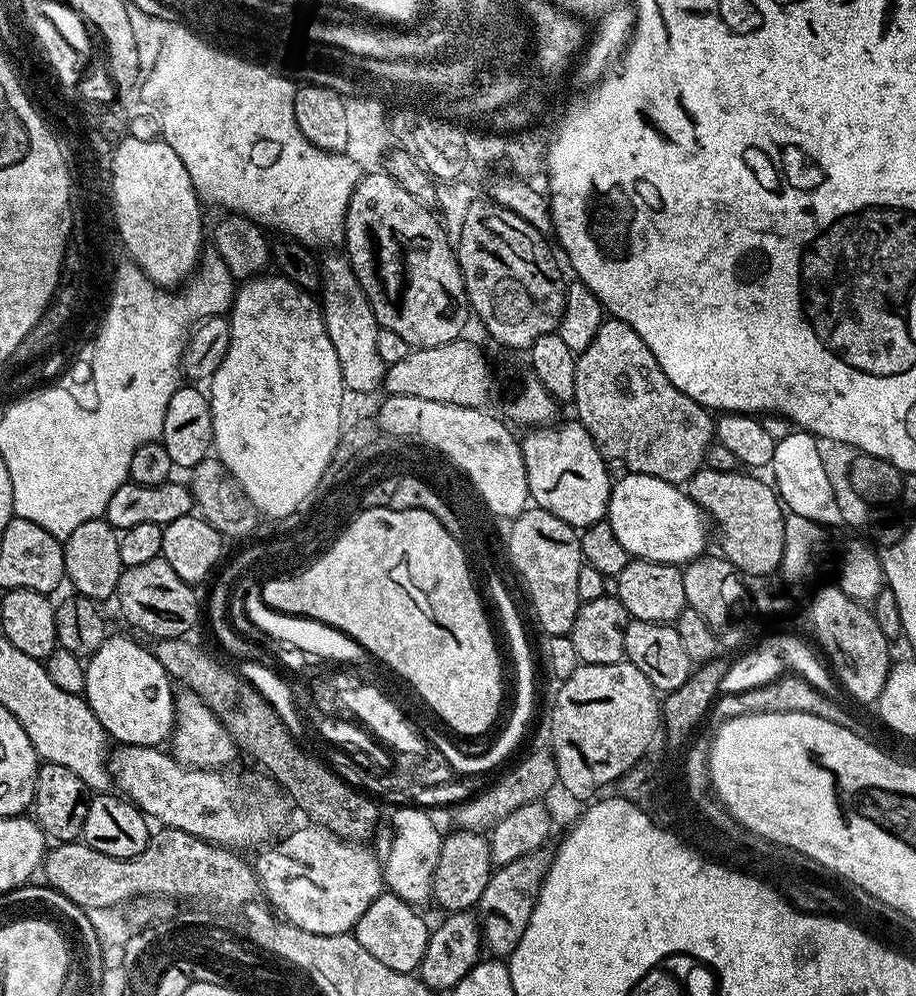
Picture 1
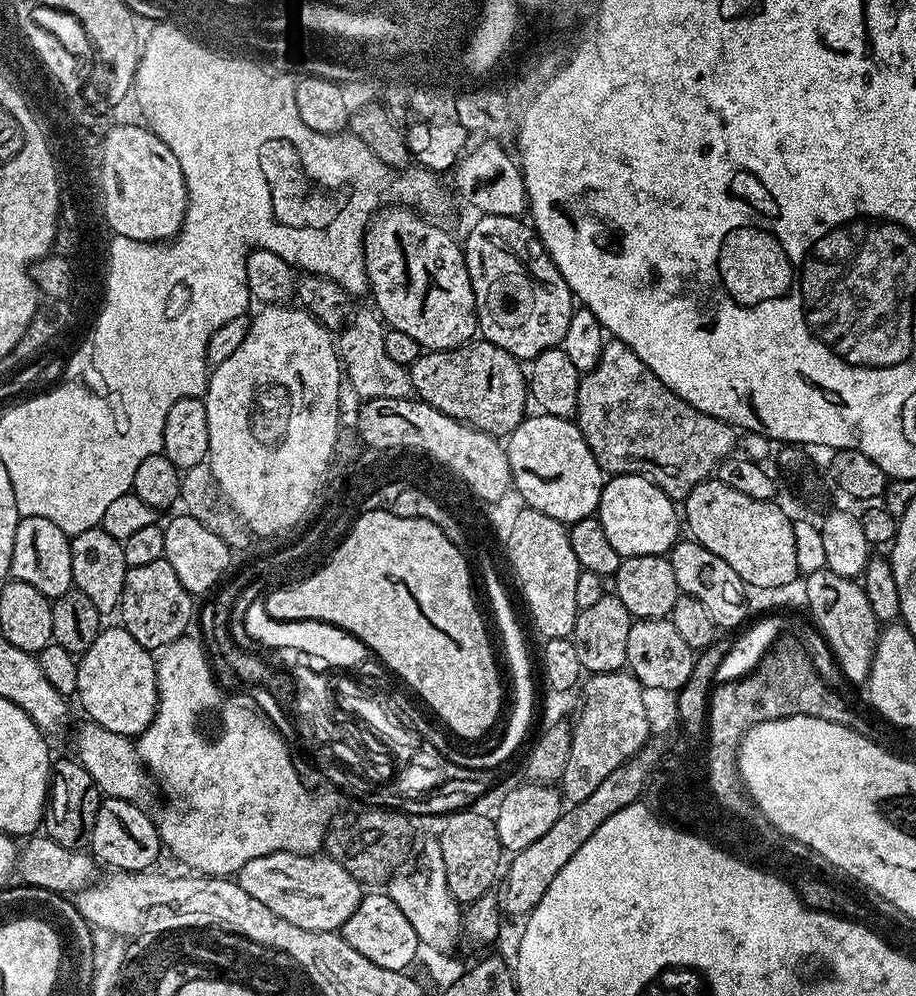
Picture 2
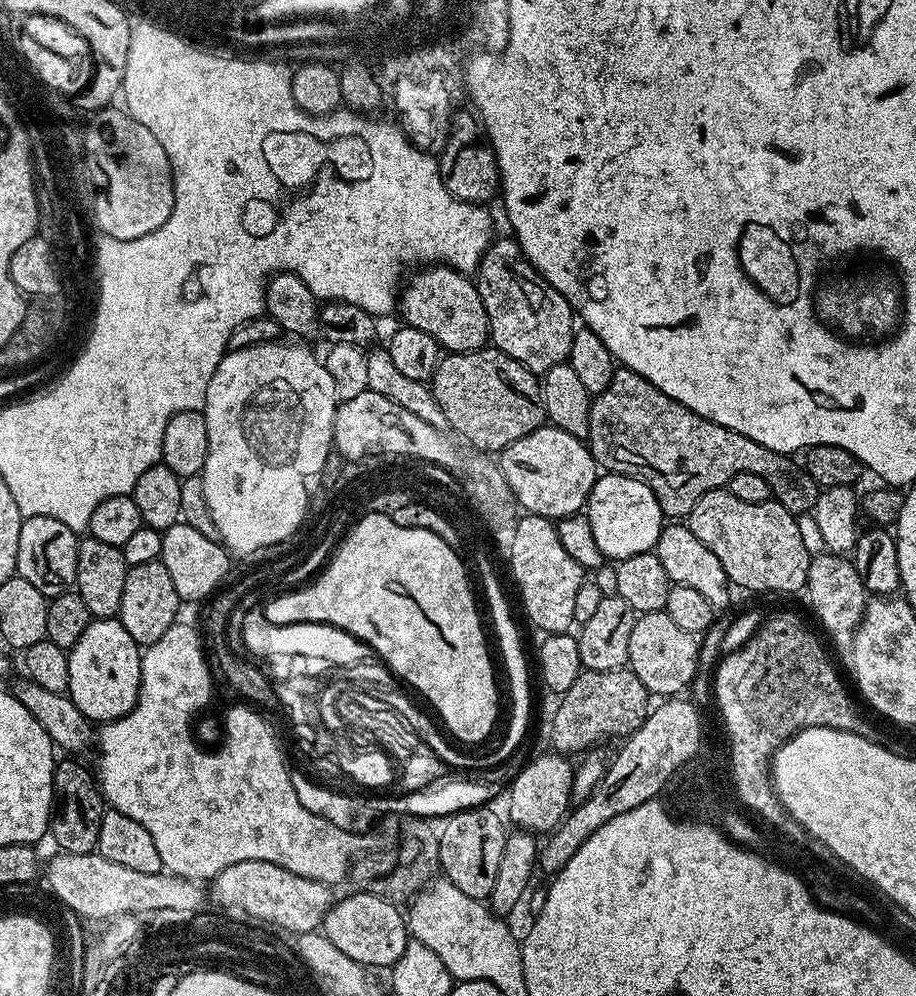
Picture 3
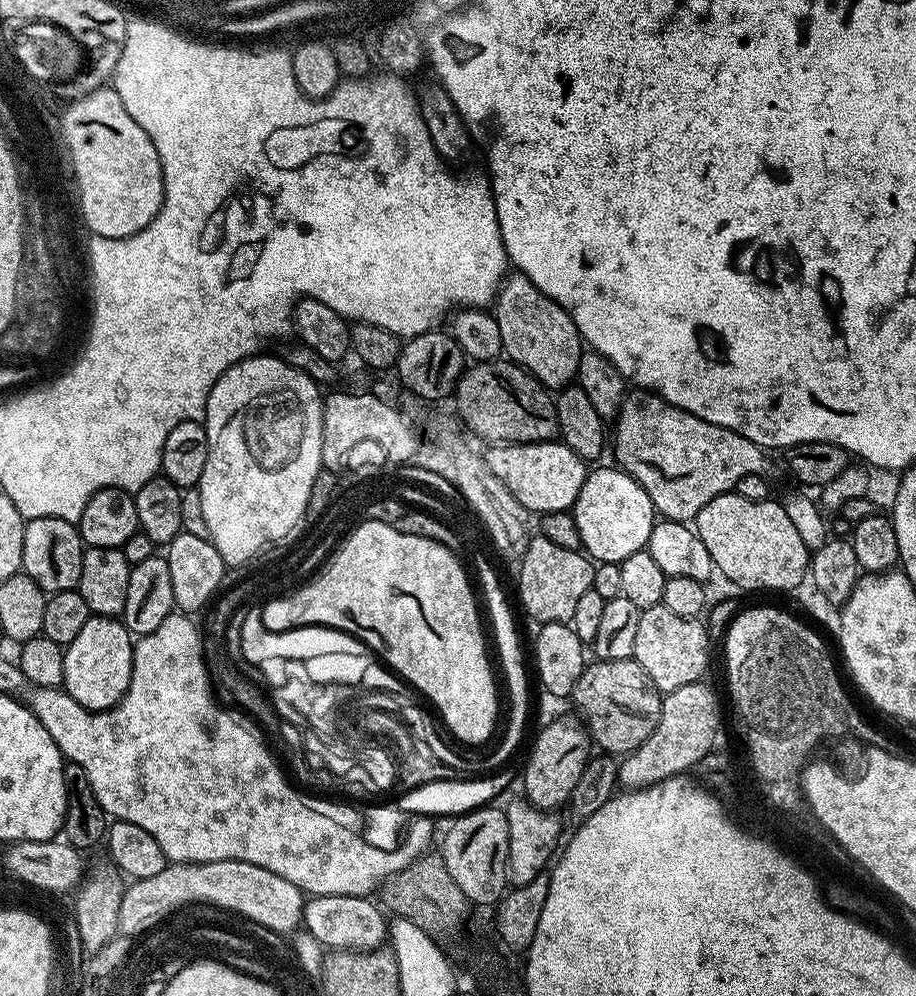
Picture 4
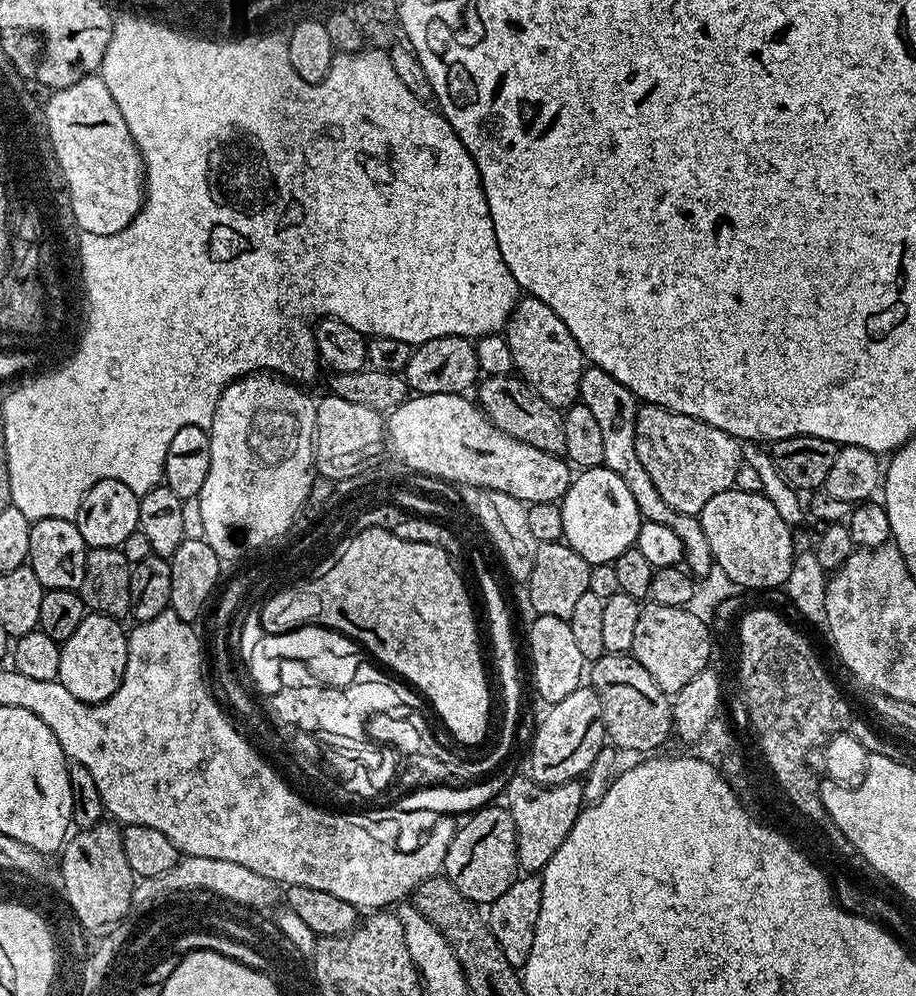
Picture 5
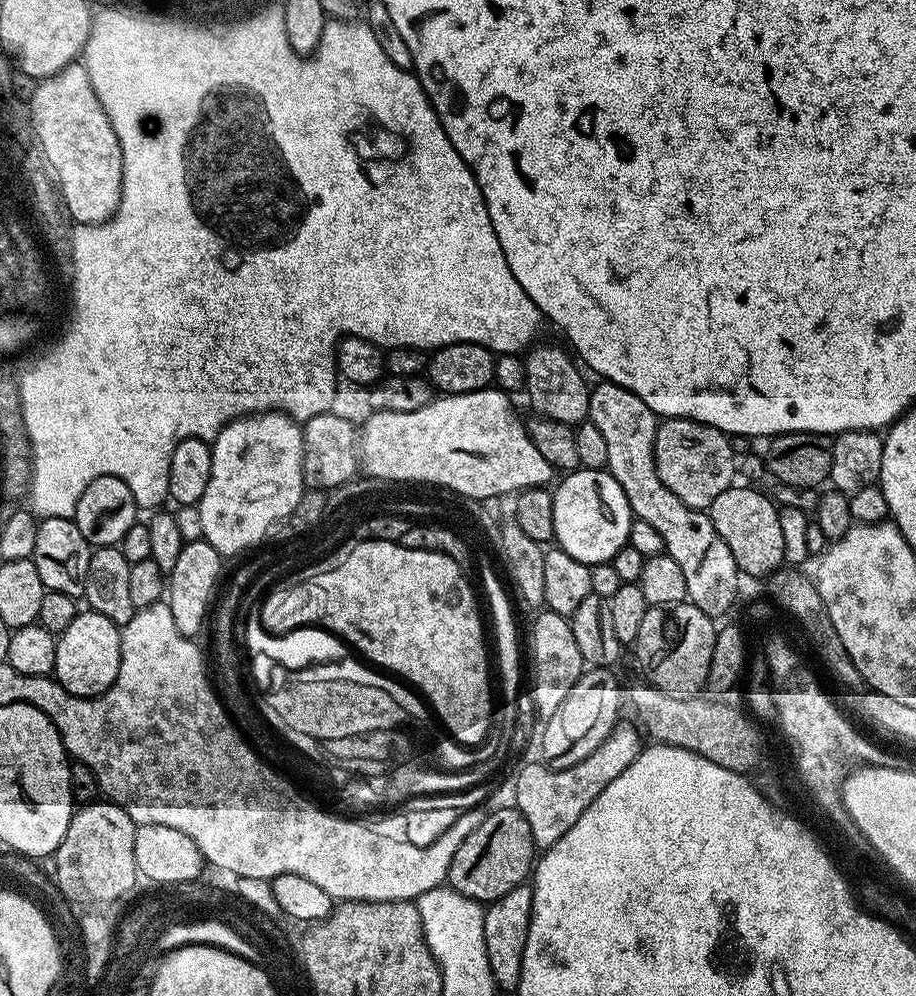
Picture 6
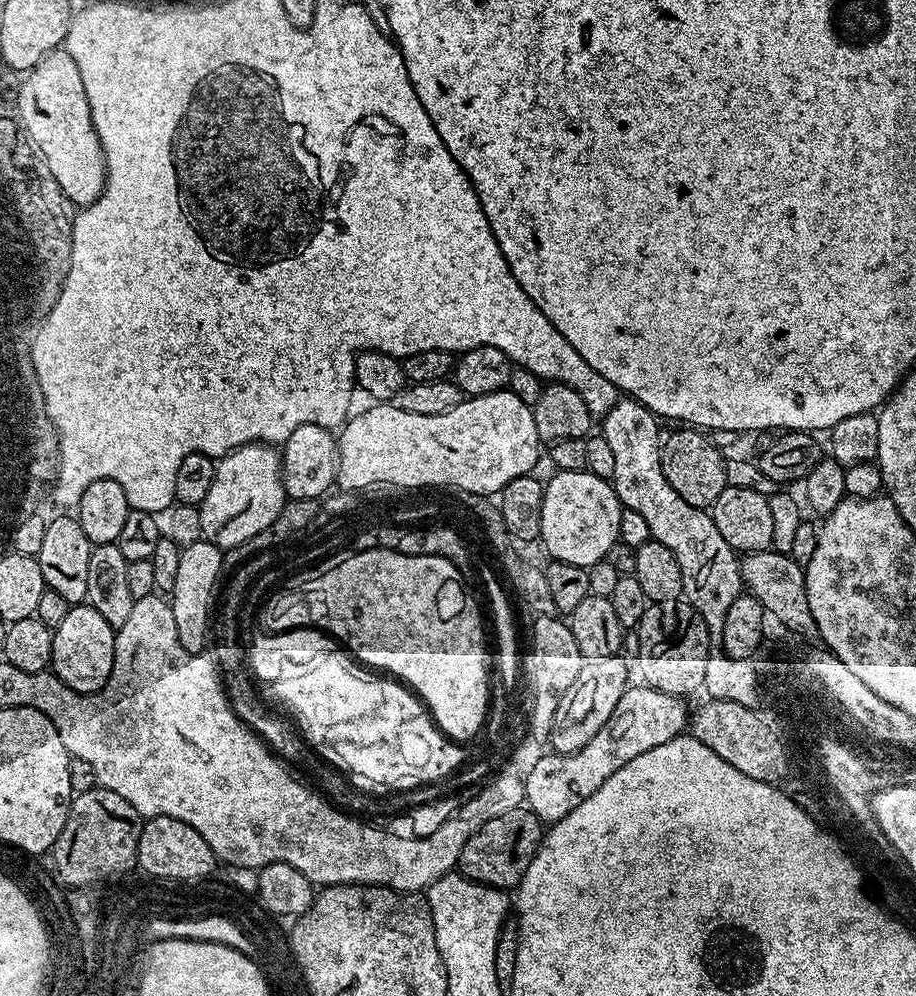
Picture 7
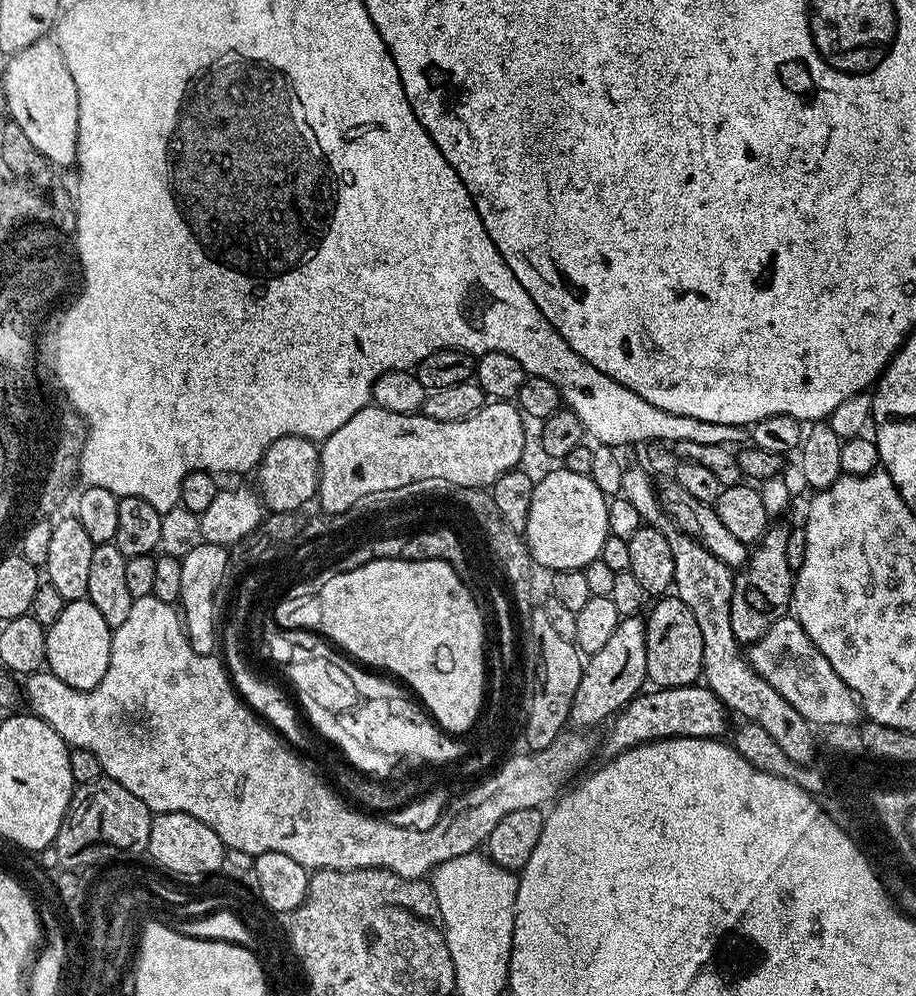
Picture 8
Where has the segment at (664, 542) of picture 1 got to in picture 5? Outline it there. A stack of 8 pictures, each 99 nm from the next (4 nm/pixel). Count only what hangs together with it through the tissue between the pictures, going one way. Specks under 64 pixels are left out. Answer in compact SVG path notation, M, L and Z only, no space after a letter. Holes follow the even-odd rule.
M609 468L583 469L573 479L559 505L562 510L563 543L569 544L587 564L611 564L618 554L635 545L642 523L640 511L626 482L622 482L622 478Z

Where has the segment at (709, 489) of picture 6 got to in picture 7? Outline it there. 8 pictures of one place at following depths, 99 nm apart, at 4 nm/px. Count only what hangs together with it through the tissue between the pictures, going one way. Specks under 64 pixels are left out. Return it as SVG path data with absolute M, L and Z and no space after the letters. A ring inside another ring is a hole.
M680 426L677 428L680 428L677 432L672 432L669 436L667 433L660 445L662 474L666 474L666 482L670 482L670 486L674 486L674 490L678 490L678 495L686 498L686 502L690 502L690 506L705 510L711 509L713 502L718 498L718 494L722 494L722 490L729 487L726 476L726 456L720 453L723 451L721 451L711 435L705 434L692 426Z

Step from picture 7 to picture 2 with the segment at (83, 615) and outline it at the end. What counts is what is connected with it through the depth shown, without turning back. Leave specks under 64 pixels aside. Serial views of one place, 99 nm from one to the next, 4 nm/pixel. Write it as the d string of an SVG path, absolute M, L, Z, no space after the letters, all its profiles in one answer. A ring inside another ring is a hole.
M123 626L105 627L78 660L76 696L89 721L129 738L139 737L156 713L156 660Z

